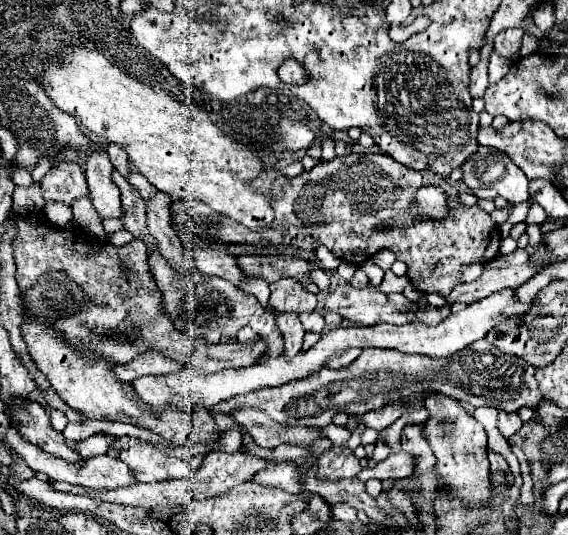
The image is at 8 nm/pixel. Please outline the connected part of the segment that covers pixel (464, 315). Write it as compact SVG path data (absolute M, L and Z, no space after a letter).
M503 289L479 303L467 305L463 311L449 315L447 319L443 319L439 325L425 325L425 323L407 323L407 325L389 325L389 323L377 323L371 327L363 327L363 325L355 325L355 327L339 327L339 329L331 329L329 333L325 333L319 343L315 343L309 351L293 357L293 359L285 359L285 357L275 357L269 359L265 363L257 363L253 367L247 369L225 369L219 373L199 373L195 369L183 367L181 371L169 373L169 375L145 375L139 377L135 381L131 381L135 393L139 395L139 399L149 405L155 413L161 413L169 407L177 407L183 413L193 413L197 405L203 407L213 407L217 403L223 403L235 395L245 395L251 391L259 391L259 389L267 389L267 387L279 387L285 385L289 381L297 381L309 375L319 373L321 369L327 367L327 361L335 355L341 355L345 349L357 347L357 349L395 349L401 353L421 353L421 355L429 355L429 357L451 357L455 351L465 349L467 345L471 345L477 339L483 339L487 335L487 331L491 327L495 327L497 323L501 323L505 317L513 315L513 313L525 313L525 309L529 309L531 303L519 303L515 299L513 289Z

